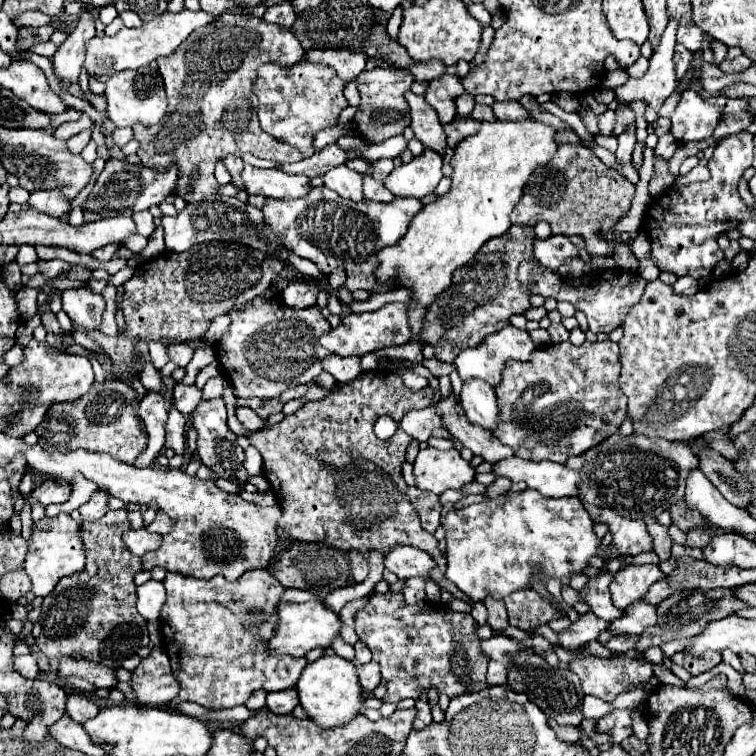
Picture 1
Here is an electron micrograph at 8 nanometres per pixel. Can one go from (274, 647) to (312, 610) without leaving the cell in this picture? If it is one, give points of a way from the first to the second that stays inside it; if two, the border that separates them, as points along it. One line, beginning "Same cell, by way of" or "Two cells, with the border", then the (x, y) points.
Same cell, by way of (292, 630)

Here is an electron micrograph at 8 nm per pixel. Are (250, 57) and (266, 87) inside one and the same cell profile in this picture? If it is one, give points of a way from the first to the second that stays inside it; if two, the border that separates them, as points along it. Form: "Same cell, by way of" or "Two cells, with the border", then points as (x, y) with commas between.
Two cells, with the border (290, 73), (285, 75), (285, 72), (275, 64), (266, 64), (259, 69), (258, 81), (254, 86), (254, 92), (258, 97), (258, 114)

